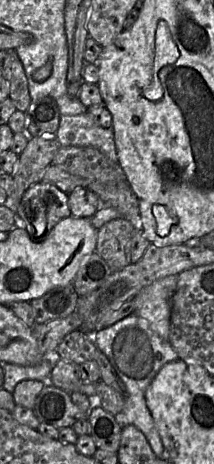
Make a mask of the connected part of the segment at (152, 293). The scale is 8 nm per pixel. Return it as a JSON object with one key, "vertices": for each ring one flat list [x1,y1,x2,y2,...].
{"vertices":[[169,275,143,288,134,297,134,314,146,319,153,331,164,340,169,339,171,300,178,275]]}

